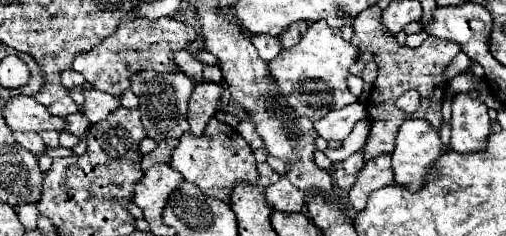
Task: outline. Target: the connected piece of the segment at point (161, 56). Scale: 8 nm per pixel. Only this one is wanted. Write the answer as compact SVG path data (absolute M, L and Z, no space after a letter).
M132 17L132 21L124 21L104 43L88 53L78 55L72 63L72 69L82 73L94 89L120 97L126 89L130 89L130 77L138 71L174 73L178 69L178 65L174 63L174 53L186 49L192 41L196 41L196 37L198 33L192 25L170 17L161 17L156 21Z

